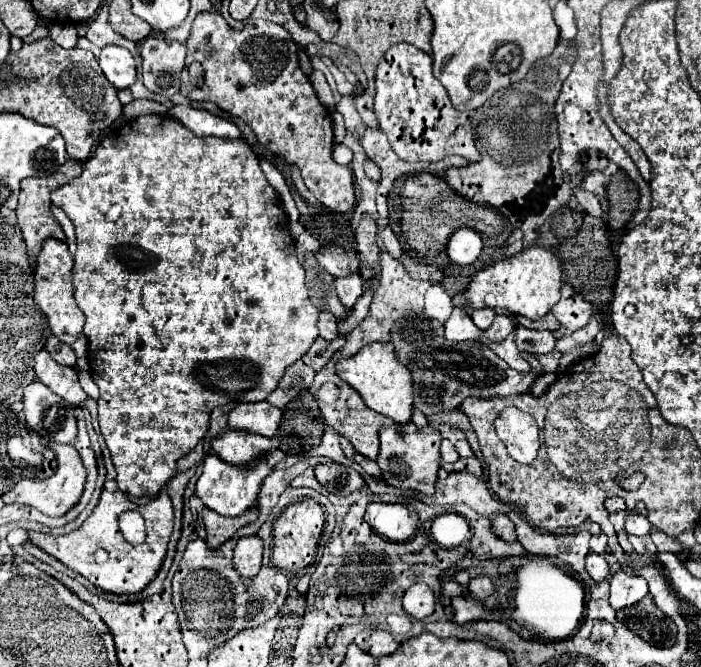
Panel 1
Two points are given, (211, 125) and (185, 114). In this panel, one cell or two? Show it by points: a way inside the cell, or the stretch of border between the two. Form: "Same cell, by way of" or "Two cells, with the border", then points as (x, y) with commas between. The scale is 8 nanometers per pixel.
Same cell, by way of (184, 116)

